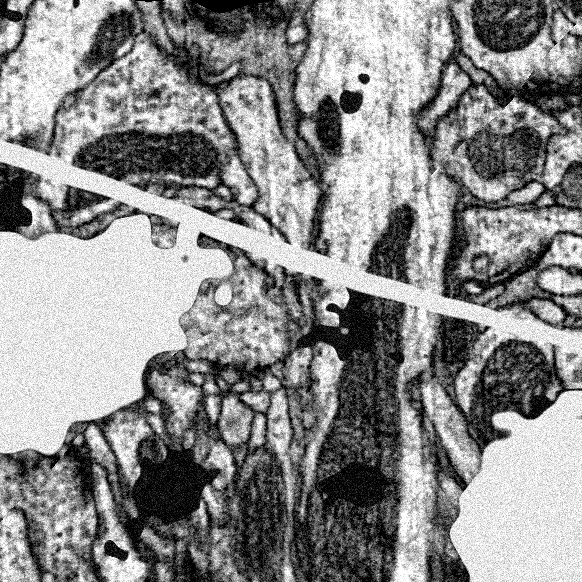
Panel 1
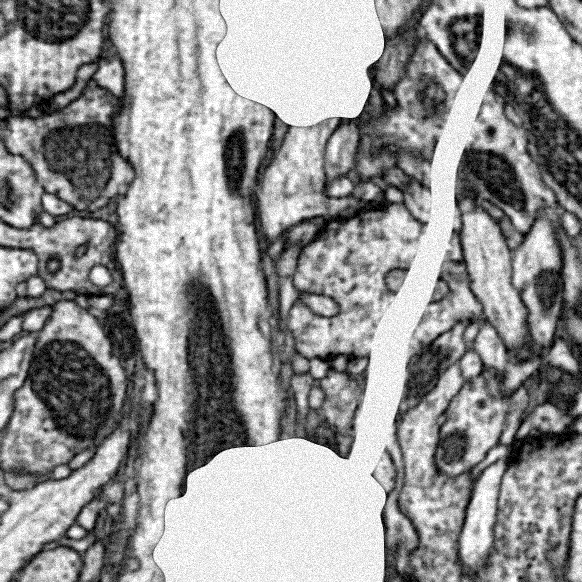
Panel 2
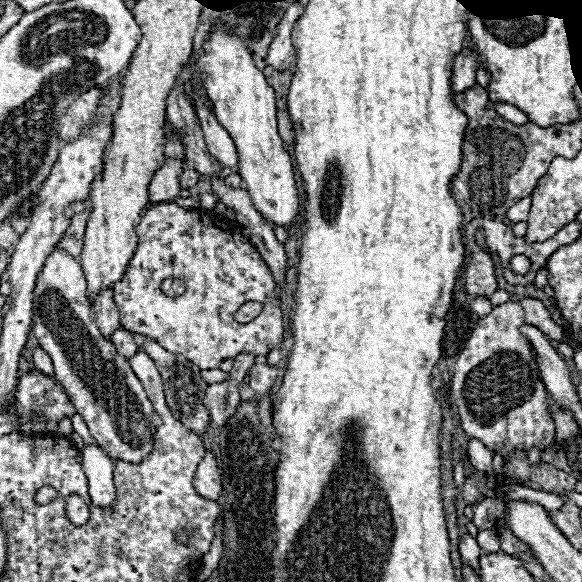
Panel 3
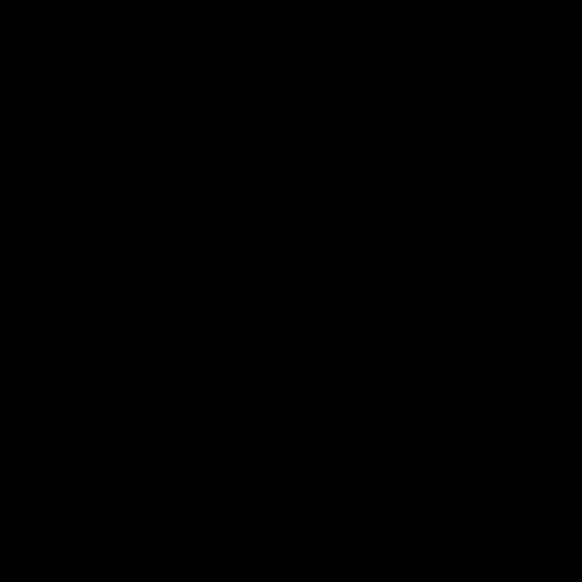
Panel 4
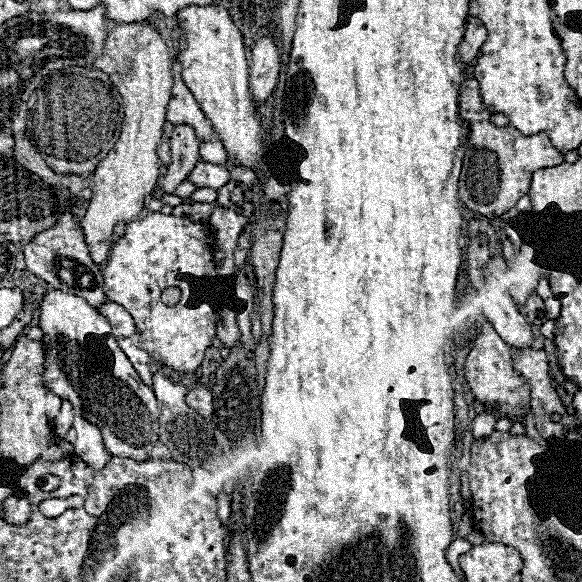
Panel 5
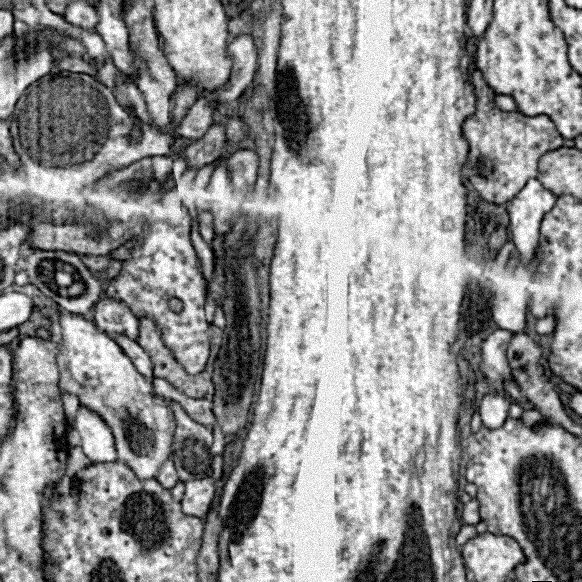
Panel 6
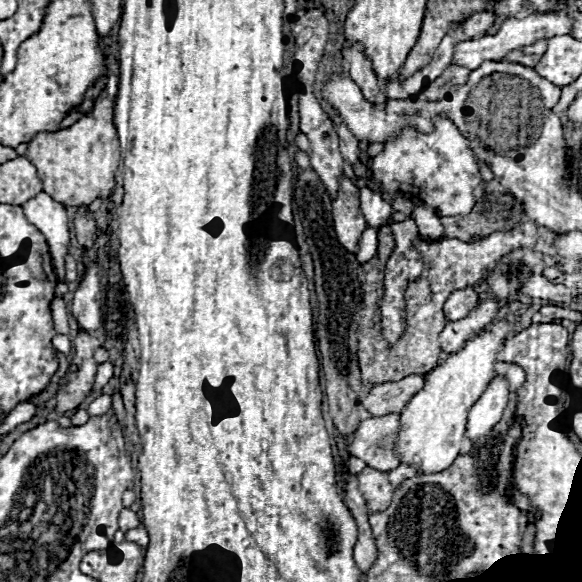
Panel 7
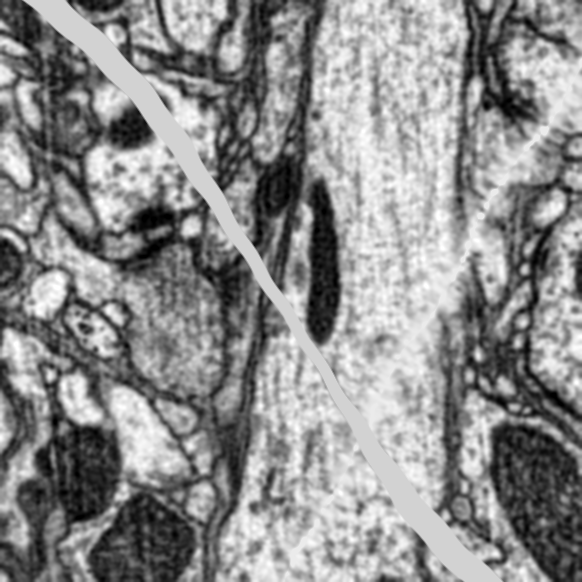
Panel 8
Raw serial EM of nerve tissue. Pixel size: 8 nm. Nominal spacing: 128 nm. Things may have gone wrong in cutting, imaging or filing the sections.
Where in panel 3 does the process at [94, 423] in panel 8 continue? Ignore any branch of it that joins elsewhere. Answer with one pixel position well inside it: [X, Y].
[99, 468]

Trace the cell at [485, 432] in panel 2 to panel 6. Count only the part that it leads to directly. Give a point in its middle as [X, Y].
[93, 366]

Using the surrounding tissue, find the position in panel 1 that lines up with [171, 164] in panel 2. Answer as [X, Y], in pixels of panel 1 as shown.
[397, 162]

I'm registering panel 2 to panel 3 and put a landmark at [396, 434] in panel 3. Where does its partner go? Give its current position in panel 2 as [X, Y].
[180, 432]

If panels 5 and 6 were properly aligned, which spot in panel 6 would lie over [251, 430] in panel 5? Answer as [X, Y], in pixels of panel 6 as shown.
[249, 413]

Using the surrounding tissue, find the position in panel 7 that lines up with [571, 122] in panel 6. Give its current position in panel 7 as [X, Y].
[10, 134]

